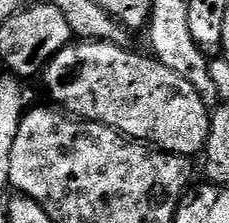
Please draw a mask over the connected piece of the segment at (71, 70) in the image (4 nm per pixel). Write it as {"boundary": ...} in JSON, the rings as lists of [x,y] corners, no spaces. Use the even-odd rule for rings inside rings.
{"boundary":[[[73,42],[63,48],[42,69],[44,84],[52,95],[51,103],[85,122],[104,124],[129,140],[143,142],[161,152],[172,152],[175,156],[195,157],[195,152],[197,155],[208,140],[210,108],[204,105],[205,97],[197,93],[188,80],[151,55],[139,56],[126,49],[107,42]]]}

